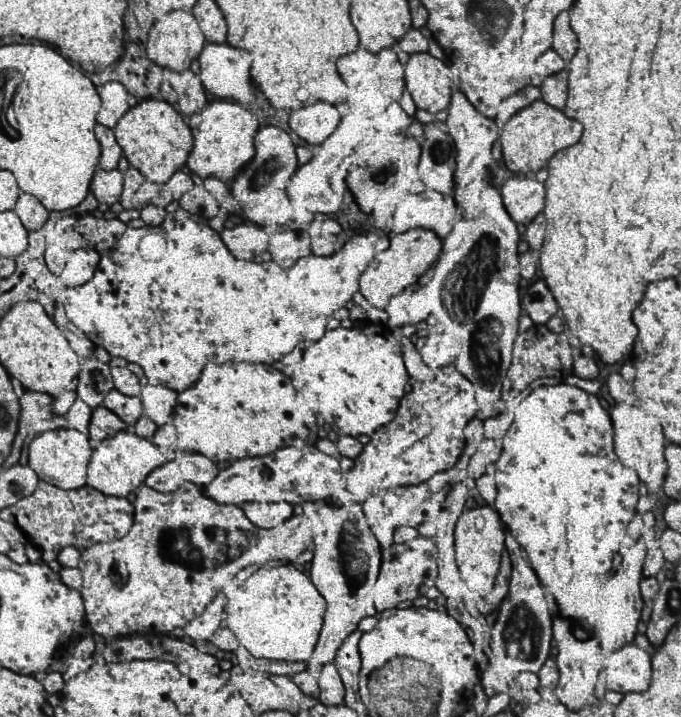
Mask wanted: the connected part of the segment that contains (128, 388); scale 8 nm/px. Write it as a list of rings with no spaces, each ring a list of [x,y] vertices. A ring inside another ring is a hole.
[[[113,367],[111,373],[113,373],[113,383],[115,383],[117,391],[121,391],[123,395],[129,395],[129,397],[139,397],[141,395],[141,383],[129,369]]]

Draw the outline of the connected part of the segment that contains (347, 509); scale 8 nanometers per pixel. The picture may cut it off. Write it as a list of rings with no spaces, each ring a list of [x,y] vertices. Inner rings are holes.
[[[347,503],[341,507],[321,505],[321,519],[313,527],[313,559],[311,559],[311,581],[327,603],[325,621],[321,637],[309,659],[311,671],[317,671],[325,663],[335,659],[339,645],[357,629],[357,623],[367,615],[377,615],[373,587],[379,577],[383,563],[381,545],[375,541],[365,515],[357,503]]]

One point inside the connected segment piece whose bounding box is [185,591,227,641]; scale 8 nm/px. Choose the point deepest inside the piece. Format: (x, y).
(202, 628)

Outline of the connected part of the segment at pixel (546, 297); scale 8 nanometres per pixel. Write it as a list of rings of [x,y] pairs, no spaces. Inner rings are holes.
[[[537,281],[525,289],[525,293],[521,297],[521,305],[523,305],[523,311],[527,313],[527,317],[535,325],[545,325],[559,311],[559,305],[557,305],[551,289],[543,281]]]

